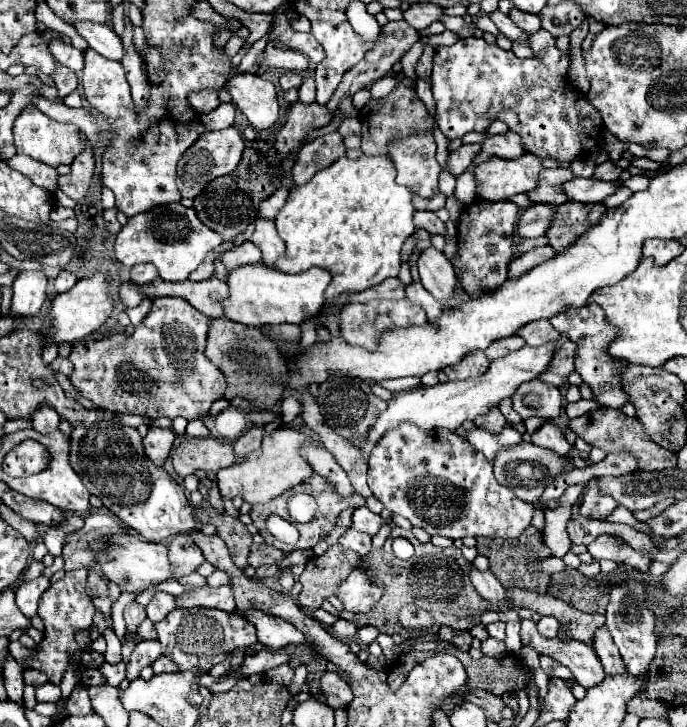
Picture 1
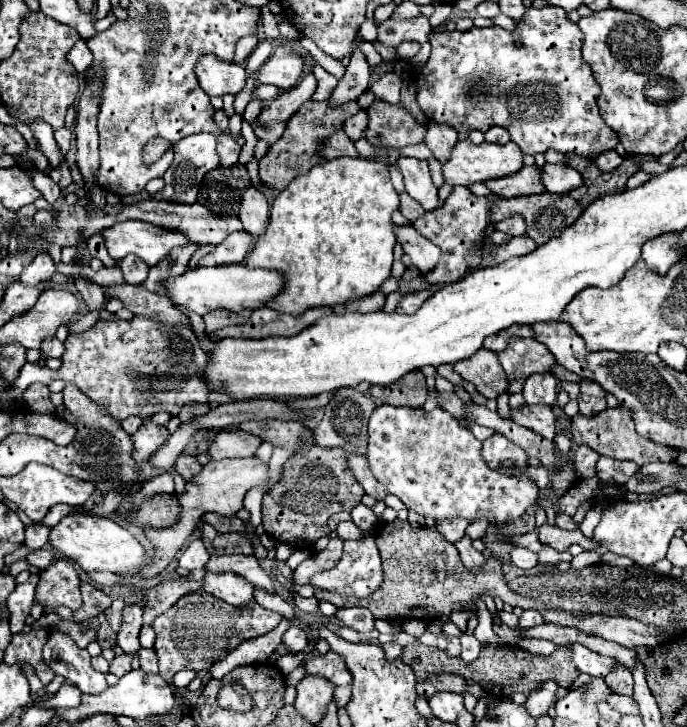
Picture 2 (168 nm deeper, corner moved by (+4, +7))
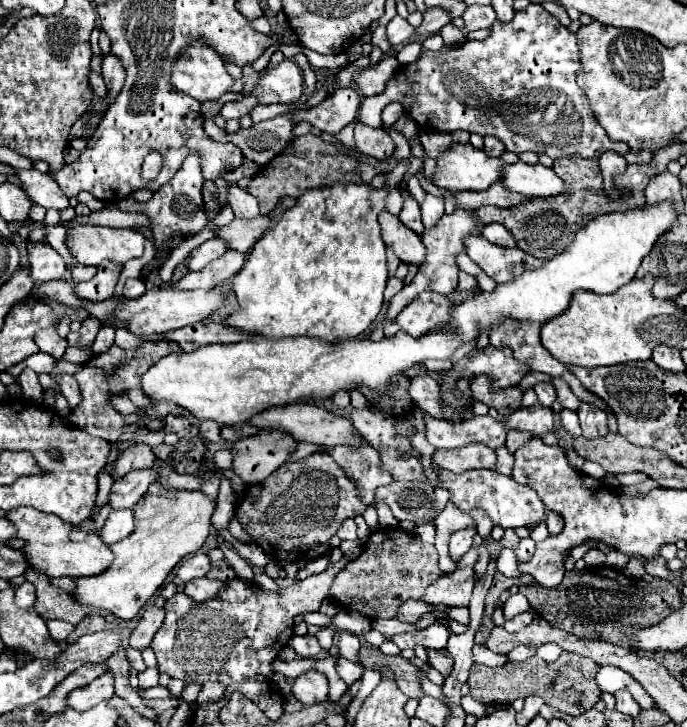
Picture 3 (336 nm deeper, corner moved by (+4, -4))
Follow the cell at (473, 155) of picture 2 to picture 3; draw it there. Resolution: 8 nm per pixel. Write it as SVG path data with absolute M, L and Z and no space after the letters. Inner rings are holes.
M453 144L437 160L433 184L451 192L487 190L501 180L503 168L505 162L501 158L489 158L471 144Z

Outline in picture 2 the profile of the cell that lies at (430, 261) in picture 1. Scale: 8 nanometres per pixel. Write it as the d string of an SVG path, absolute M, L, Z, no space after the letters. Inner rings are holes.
M397 227L393 229L397 241L401 243L403 251L411 257L411 263L421 271L421 273L429 273L441 255L441 249L437 245L433 245L429 239L425 239L423 235L419 235L413 227Z

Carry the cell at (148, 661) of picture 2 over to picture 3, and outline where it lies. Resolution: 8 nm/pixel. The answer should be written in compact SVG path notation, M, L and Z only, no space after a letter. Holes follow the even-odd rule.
M145 668L145 670L139 674L139 686L141 686L141 688L153 688L153 686L157 686L157 680L159 680L157 668Z

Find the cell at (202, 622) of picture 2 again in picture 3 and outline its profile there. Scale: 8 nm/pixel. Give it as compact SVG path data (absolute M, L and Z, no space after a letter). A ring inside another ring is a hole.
M343 556L321 574L287 584L281 594L263 592L257 584L241 582L238 578L231 580L227 588L209 602L195 602L181 592L175 594L167 600L165 622L151 642L159 672L183 682L203 684L207 680L217 680L225 686L247 678L273 676L269 664L277 658L281 648L289 644L293 636L293 618L303 612L317 612L335 574L349 562L351 558Z

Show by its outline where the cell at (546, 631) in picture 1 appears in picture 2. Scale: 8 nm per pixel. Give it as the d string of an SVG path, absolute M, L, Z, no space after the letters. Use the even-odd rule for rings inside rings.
M525 609L523 615L519 617L519 627L535 627L543 623L543 615L537 609Z

